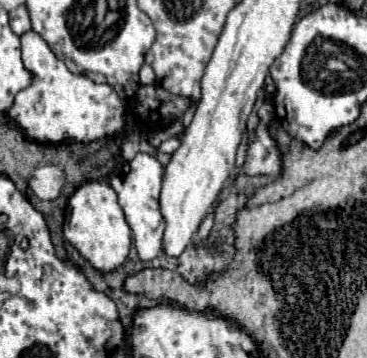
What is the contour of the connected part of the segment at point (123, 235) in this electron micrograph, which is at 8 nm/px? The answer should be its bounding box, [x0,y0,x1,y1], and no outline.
[63,182,131,274]

